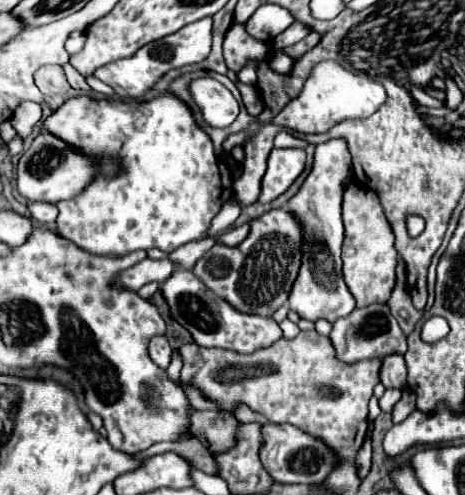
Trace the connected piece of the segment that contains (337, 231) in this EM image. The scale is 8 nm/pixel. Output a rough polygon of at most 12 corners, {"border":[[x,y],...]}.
{"border":[[343,138],[315,148],[287,210],[303,224],[289,296],[301,318],[335,322],[355,298],[341,274]]}

